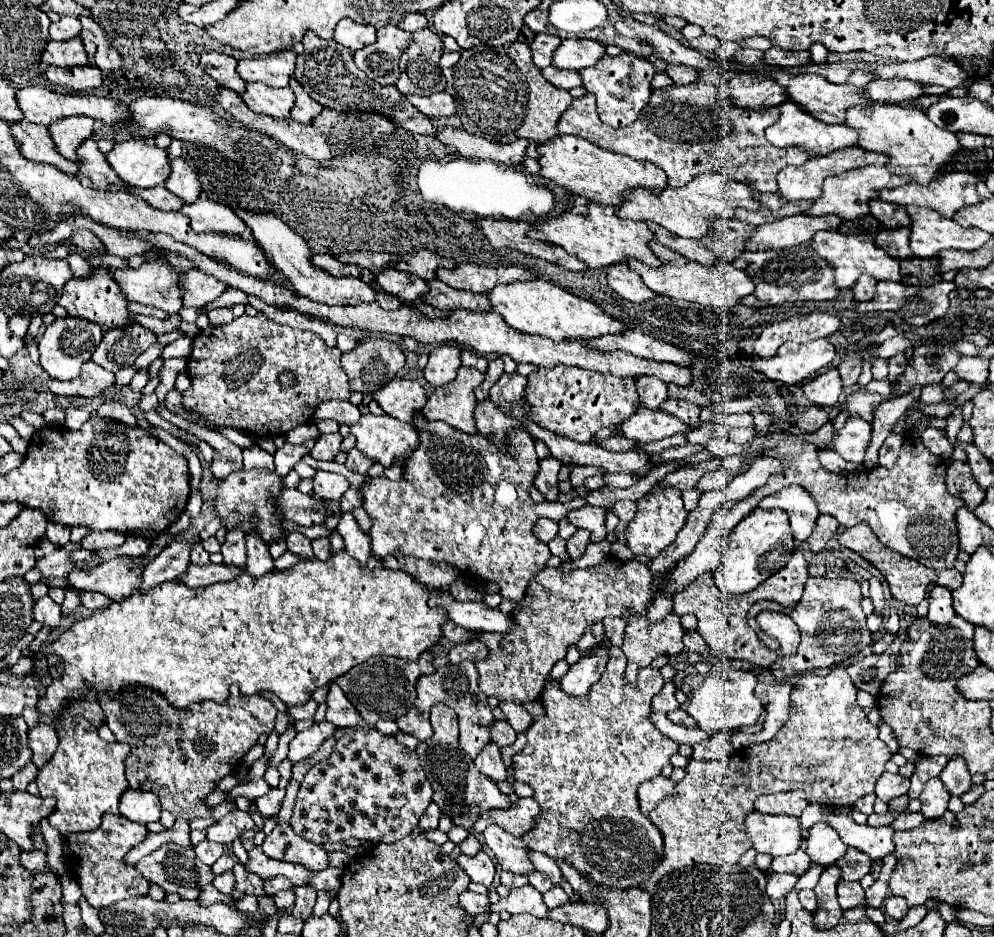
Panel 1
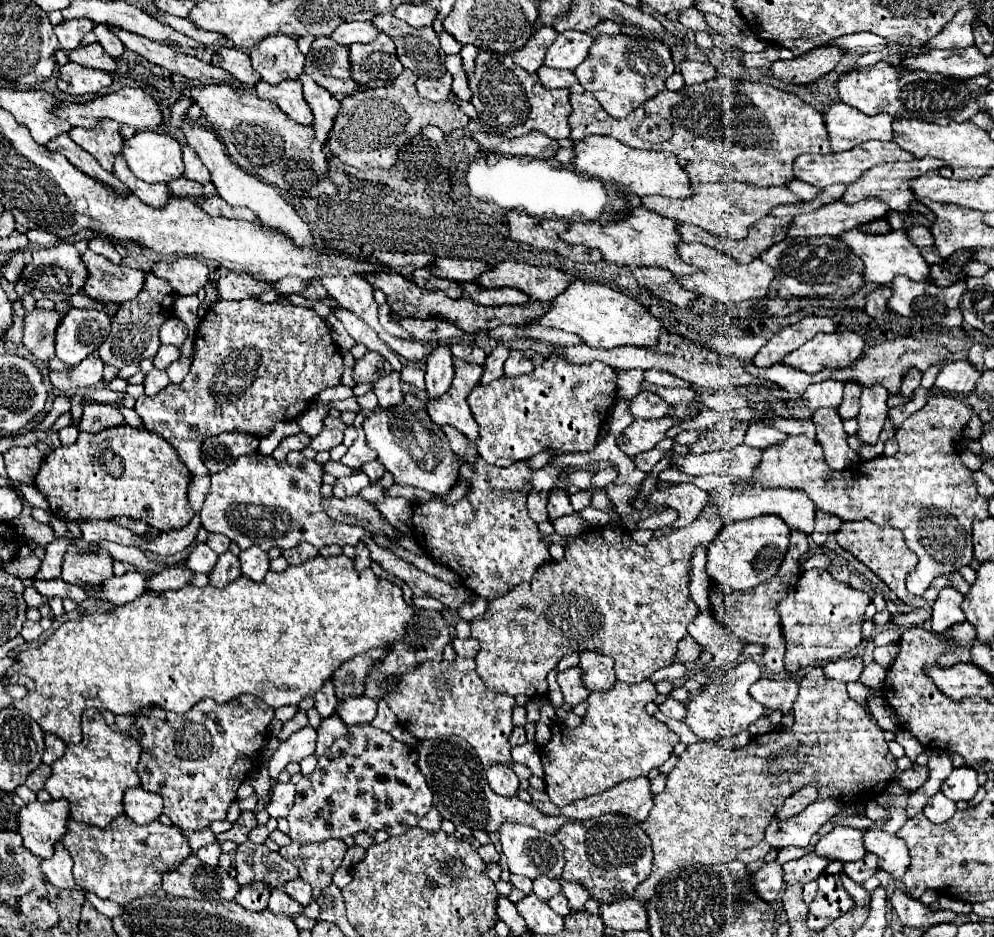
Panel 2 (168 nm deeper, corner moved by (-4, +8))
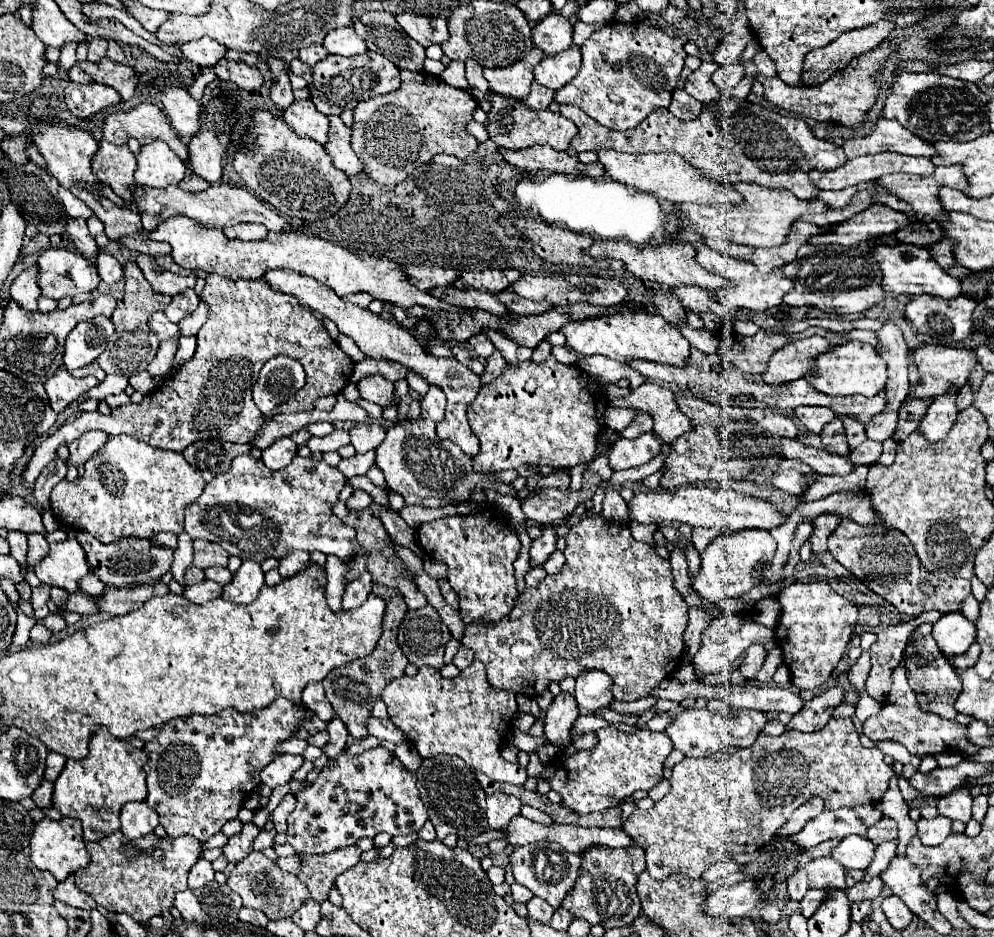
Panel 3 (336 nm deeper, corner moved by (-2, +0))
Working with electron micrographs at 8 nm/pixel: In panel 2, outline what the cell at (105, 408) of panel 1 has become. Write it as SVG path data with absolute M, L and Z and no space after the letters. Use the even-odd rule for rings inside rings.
M86 404L78 430L100 432L104 428L112 428L118 424L124 424L124 416L118 412L114 404Z

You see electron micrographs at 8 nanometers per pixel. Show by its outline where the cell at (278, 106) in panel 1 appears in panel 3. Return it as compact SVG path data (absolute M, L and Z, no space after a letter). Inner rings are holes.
M294 100L282 112L282 118L298 136L314 138L320 144L326 142L328 118L324 114L320 114L310 100Z

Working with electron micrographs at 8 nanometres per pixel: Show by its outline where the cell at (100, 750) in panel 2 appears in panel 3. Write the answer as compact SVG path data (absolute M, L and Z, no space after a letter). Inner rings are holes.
M98 728L88 742L88 756L84 760L66 760L64 770L54 782L52 806L70 818L82 820L84 840L98 842L120 828L120 808L132 800L146 798L144 764L148 756L124 740L114 738L106 728Z

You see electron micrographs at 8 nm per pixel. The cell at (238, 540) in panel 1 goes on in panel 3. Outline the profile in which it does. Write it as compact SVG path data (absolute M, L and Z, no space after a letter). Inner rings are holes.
M204 580L200 584L186 586L186 592L182 596L186 596L194 604L204 604L204 602L210 602L214 598L220 598L222 596L222 586L218 582Z

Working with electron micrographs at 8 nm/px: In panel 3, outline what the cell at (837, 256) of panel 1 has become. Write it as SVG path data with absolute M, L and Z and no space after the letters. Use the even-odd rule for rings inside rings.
M896 244L896 246L876 246L870 250L870 256L878 262L882 272L882 290L892 294L932 294L938 298L956 298L960 296L960 280L946 274L940 268L926 248L914 244Z

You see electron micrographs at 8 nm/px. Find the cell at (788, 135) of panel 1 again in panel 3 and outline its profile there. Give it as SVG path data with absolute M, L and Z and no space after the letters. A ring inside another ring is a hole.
M878 120L868 136L852 138L844 142L846 158L856 158L864 154L878 152L898 152L908 156L930 156L930 144L914 136L896 120Z

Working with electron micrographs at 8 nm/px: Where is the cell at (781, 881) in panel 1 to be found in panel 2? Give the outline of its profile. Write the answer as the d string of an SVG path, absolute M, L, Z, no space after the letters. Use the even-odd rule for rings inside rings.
M776 862L764 864L758 872L752 874L752 884L754 884L754 892L764 902L774 902L778 898L778 892L784 886L780 864L776 864Z

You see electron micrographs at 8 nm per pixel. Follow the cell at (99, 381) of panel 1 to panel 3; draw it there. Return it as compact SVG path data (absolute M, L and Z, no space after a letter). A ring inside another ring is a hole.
M60 368L52 378L46 380L44 388L46 388L52 410L60 412L60 410L64 410L66 404L70 404L72 400L78 400L82 394L92 390L96 384L98 384L98 380L94 376L74 378L64 368Z

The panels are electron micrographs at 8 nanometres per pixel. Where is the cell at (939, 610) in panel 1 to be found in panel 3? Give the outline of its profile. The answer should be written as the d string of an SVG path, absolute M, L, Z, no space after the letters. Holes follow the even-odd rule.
M948 612L934 624L932 638L944 656L956 656L966 652L966 648L976 640L976 624L962 612Z

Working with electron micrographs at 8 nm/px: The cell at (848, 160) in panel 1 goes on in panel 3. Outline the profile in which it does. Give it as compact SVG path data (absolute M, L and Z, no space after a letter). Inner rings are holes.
M866 154L854 160L846 160L846 164L836 170L810 170L808 178L820 190L842 190L848 186L878 180L880 176L892 172L930 176L934 172L934 164L930 164L928 158L914 158L902 154Z

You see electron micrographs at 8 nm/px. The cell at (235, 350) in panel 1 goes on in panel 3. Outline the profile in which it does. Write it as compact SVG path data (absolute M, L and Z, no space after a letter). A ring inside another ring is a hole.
M208 274L206 288L200 298L210 306L210 314L208 314L210 318L206 320L206 324L200 328L200 332L196 336L198 346L196 346L194 358L188 364L184 364L184 368L176 376L166 378L160 388L146 394L140 404L132 404L132 402L124 404L120 408L114 408L110 416L104 416L98 410L84 412L74 422L58 428L52 436L48 436L42 444L38 444L34 448L34 454L22 472L22 484L26 490L30 490L30 492L34 490L36 478L40 476L42 468L54 460L56 448L62 442L70 444L72 440L82 436L86 430L104 430L104 432L110 432L112 436L128 434L128 436L138 438L146 444L152 444L154 448L176 450L176 452L184 452L190 444L194 444L198 440L206 440L206 438L222 438L222 440L230 440L230 442L252 442L264 424L264 416L252 400L252 386L258 380L260 368L270 358L280 356L280 354L300 360L300 364L306 370L306 384L292 400L288 400L286 404L280 404L278 412L312 410L312 402L316 398L340 394L340 390L346 386L346 382L352 374L352 360L330 338L324 324L312 314L312 310L302 306L296 296L270 288L270 284L266 284L266 280L236 280L234 282L234 280L228 280L218 274Z

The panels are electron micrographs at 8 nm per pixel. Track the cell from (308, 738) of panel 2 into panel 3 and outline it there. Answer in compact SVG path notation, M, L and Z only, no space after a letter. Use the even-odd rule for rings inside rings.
M280 754L276 756L262 772L260 772L260 780L270 786L272 790L280 784L286 784L292 780L292 774L304 764L304 756L302 754Z

